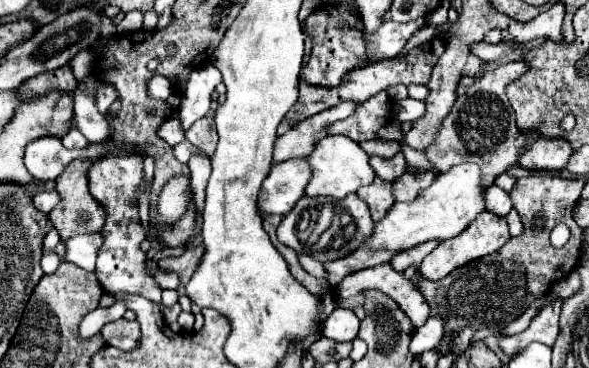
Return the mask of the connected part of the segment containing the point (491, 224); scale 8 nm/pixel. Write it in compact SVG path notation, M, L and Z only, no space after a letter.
M484 211L482 215L478 215L478 219L474 219L474 223L470 223L470 227L466 227L466 231L462 231L462 235L456 235L454 239L440 241L438 247L432 253L428 253L424 257L424 261L420 263L418 275L424 279L430 279L430 281L444 279L454 269L458 269L458 267L462 267L462 265L466 265L478 257L484 257L484 255L498 251L508 239L510 239L510 233L508 233L506 219L500 215L494 215L490 211Z

